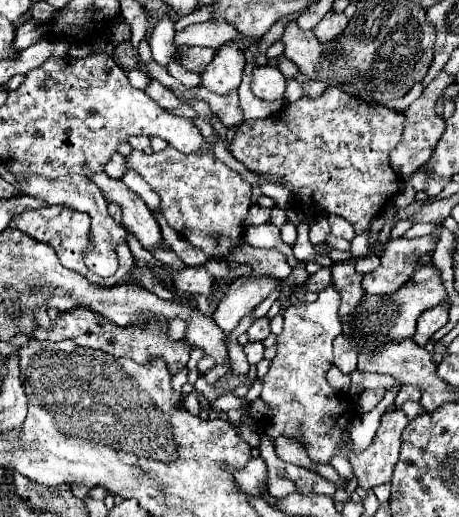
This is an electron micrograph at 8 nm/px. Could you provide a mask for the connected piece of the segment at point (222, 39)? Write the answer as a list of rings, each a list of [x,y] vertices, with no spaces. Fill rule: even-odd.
[[[209,20],[203,23],[192,24],[184,30],[176,32],[174,43],[176,46],[202,46],[212,47],[217,50],[221,45],[235,38],[244,41],[248,47],[255,46],[260,41],[254,41],[240,35],[240,33],[238,33],[232,25],[226,23],[226,21]]]

